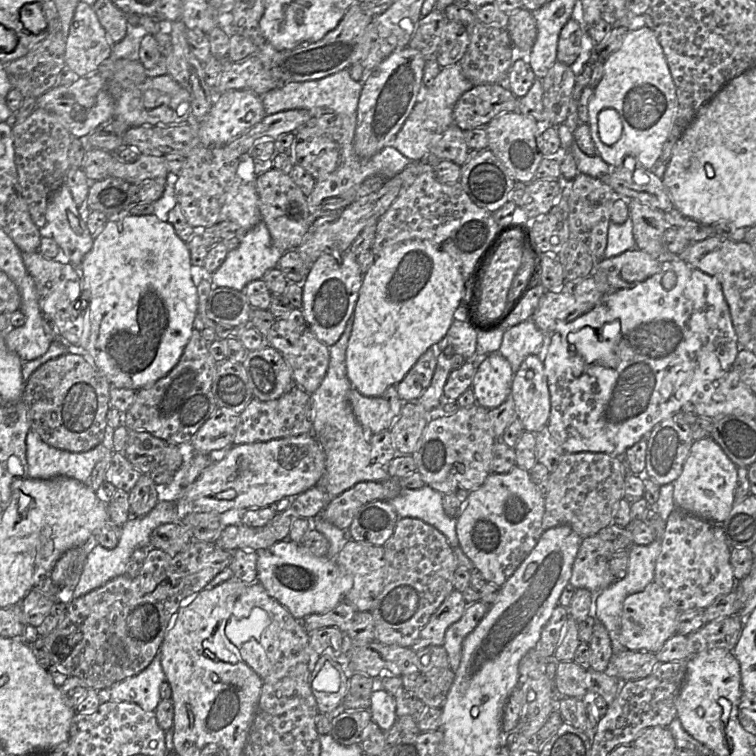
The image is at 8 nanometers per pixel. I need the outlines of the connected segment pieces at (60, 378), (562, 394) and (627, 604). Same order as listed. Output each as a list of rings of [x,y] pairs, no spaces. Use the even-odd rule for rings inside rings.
[[[65,353],[45,362],[31,374],[25,383],[21,400],[27,407],[30,429],[43,442],[56,449],[82,453],[95,448],[104,439],[110,408],[110,389],[108,381],[82,355]]]
[[[664,256],[660,260],[660,270],[656,274],[654,274],[654,275],[648,277],[647,279],[637,283],[633,287],[620,288],[620,289],[615,290],[615,291],[610,291],[590,311],[583,313],[582,315],[580,315],[579,317],[577,317],[576,319],[574,319],[570,322],[558,323],[556,328],[554,329],[554,331],[551,334],[548,334],[548,335],[550,335],[550,337],[545,336],[544,346],[540,350],[538,356],[544,364],[544,371],[545,371],[545,374],[546,374],[546,377],[547,377],[548,390],[549,390],[549,393],[550,393],[551,410],[550,410],[550,416],[549,416],[549,420],[548,420],[548,427],[549,427],[551,434],[558,441],[558,443],[560,444],[560,446],[563,448],[563,450],[565,452],[569,452],[569,453],[577,453],[577,452],[594,452],[594,453],[597,453],[597,452],[602,452],[602,453],[607,453],[611,456],[618,456],[620,454],[625,453],[625,451],[629,447],[631,447],[632,445],[637,443],[640,439],[642,439],[645,436],[647,436],[647,442],[648,442],[648,434],[653,429],[653,427],[656,424],[658,424],[659,422],[663,421],[664,419],[671,417],[672,415],[674,415],[678,412],[681,412],[682,411],[682,405],[688,400],[689,397],[691,397],[694,394],[694,392],[697,390],[697,388],[702,387],[706,383],[711,383],[715,379],[721,377],[726,371],[729,371],[729,370],[732,369],[732,365],[733,365],[733,363],[734,363],[734,361],[737,357],[737,354],[738,354],[740,348],[741,348],[739,346],[737,335],[736,335],[736,332],[735,332],[735,329],[734,329],[734,326],[733,326],[733,323],[732,323],[729,306],[728,306],[728,304],[727,304],[727,302],[724,298],[723,291],[722,291],[721,285],[718,282],[718,280],[715,277],[710,276],[710,275],[700,271],[699,269],[696,269],[696,268],[690,266],[689,264],[687,264],[684,260],[682,260],[678,256]],[[668,271],[672,271],[676,274],[676,283],[671,289],[666,290],[662,286],[662,277]]]
[[[655,581],[644,590],[629,595],[623,602],[620,618],[620,643],[630,651],[656,653],[663,644],[677,633],[680,611],[668,593]]]

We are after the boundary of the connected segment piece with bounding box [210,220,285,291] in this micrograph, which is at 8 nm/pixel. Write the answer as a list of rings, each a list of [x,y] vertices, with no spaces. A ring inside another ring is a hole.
[[[261,220],[241,238],[237,248],[228,252],[224,262],[210,276],[212,290],[218,287],[233,288],[243,291],[246,285],[254,280],[262,279],[270,269],[277,267],[279,259],[285,251],[274,246],[267,225]]]

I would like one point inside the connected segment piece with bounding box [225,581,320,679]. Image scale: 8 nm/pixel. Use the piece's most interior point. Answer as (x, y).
(269, 639)

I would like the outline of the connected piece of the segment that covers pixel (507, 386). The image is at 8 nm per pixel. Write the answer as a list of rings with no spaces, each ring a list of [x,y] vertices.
[[[499,352],[488,354],[473,377],[476,403],[486,409],[501,405],[511,394],[512,379],[510,363]]]

